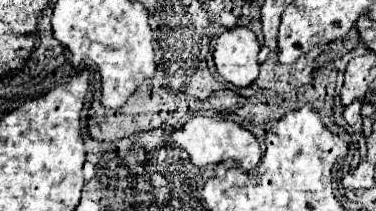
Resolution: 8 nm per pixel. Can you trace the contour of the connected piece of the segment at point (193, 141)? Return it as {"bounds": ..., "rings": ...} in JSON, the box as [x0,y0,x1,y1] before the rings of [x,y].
{"bounds":[170,116,260,172],"rings":[[[194,116],[190,118],[182,130],[176,130],[170,136],[170,144],[184,148],[190,156],[190,162],[196,164],[196,168],[206,168],[210,164],[220,164],[220,162],[232,162],[238,164],[244,172],[252,172],[256,164],[260,162],[260,146],[256,138],[240,128],[234,122],[226,122],[220,118],[210,118],[210,116]]]}

